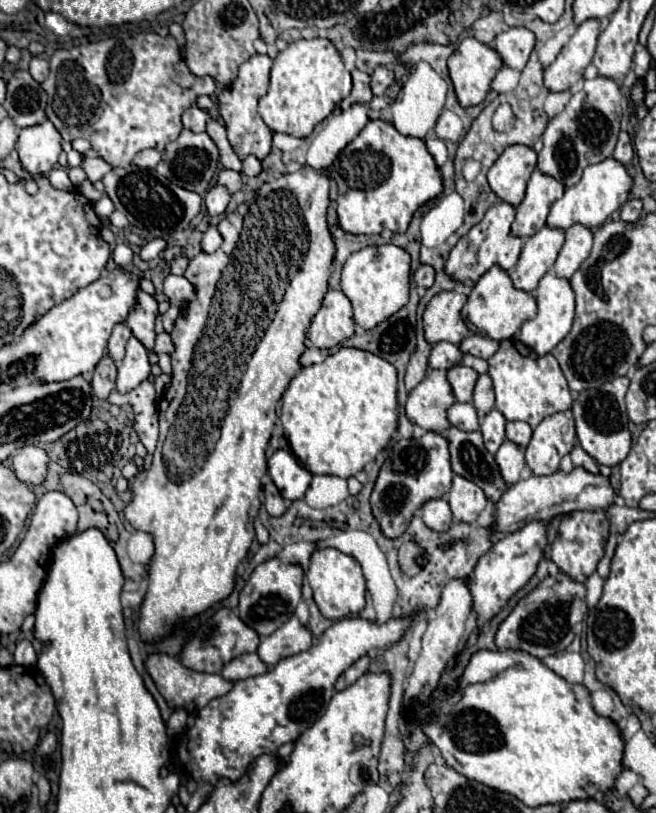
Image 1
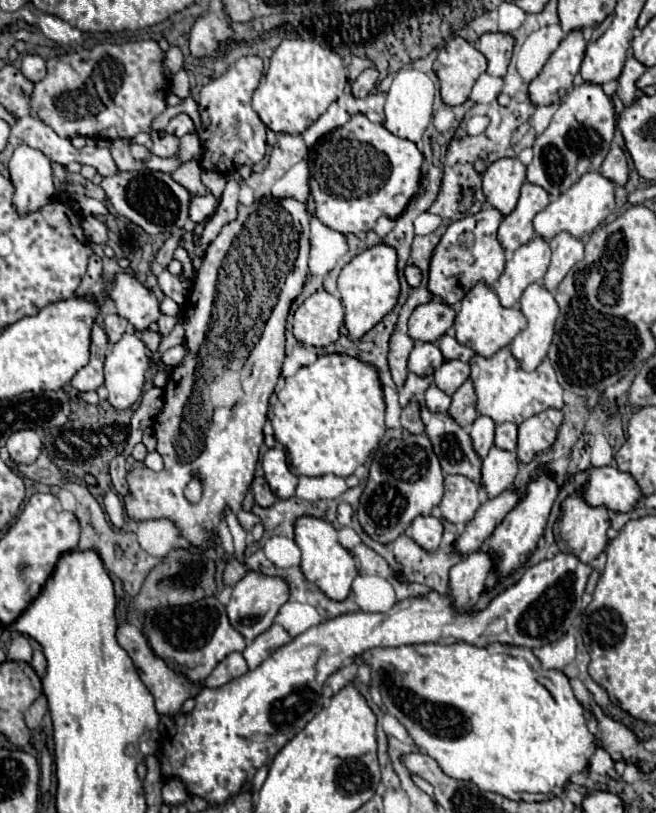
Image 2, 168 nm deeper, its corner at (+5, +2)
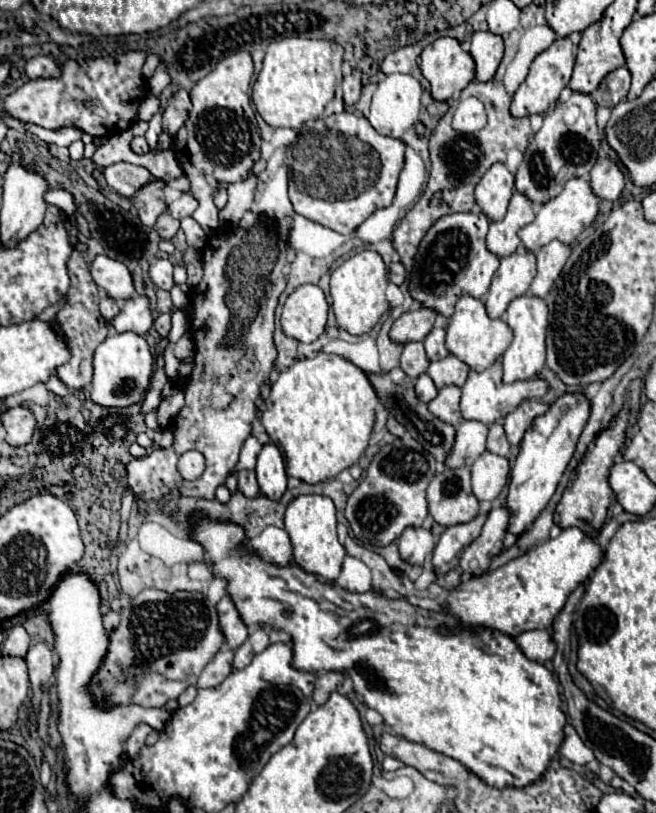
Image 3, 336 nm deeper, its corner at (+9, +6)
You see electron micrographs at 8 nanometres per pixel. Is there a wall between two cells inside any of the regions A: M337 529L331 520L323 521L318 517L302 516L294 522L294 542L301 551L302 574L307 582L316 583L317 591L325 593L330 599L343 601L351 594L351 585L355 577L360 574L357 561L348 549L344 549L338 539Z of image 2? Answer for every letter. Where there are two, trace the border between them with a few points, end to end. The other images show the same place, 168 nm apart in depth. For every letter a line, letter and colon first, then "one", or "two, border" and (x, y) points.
A: one

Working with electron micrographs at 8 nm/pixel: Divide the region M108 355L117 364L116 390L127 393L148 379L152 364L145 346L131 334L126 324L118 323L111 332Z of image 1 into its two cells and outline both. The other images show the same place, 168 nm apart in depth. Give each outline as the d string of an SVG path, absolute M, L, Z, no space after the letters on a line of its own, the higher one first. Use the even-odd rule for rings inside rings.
M118 323L113 328L108 342L108 355L111 356L115 364L120 364L124 359L126 345L131 337L131 329L126 324Z
M134 336L129 338L124 359L117 365L116 390L122 394L135 389L148 379L151 365L146 347Z

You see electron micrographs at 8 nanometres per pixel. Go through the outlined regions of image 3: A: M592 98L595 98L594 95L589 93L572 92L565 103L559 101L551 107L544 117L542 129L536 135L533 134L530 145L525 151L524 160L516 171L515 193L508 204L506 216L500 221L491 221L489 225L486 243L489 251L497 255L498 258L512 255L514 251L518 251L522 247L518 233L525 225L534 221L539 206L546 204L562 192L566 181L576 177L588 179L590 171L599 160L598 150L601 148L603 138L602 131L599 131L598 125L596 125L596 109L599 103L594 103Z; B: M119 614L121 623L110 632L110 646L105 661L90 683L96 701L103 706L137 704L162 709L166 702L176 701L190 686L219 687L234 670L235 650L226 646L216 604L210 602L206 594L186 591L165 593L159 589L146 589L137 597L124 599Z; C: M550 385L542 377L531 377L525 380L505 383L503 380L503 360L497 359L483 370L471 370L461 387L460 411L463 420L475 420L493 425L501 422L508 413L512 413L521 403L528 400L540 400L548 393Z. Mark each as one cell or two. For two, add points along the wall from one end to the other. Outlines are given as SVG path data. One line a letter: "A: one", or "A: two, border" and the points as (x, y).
A: two, border (515, 190), (523, 192), (537, 207)
B: two, border (225, 646), (203, 667), (195, 685)
C: one

